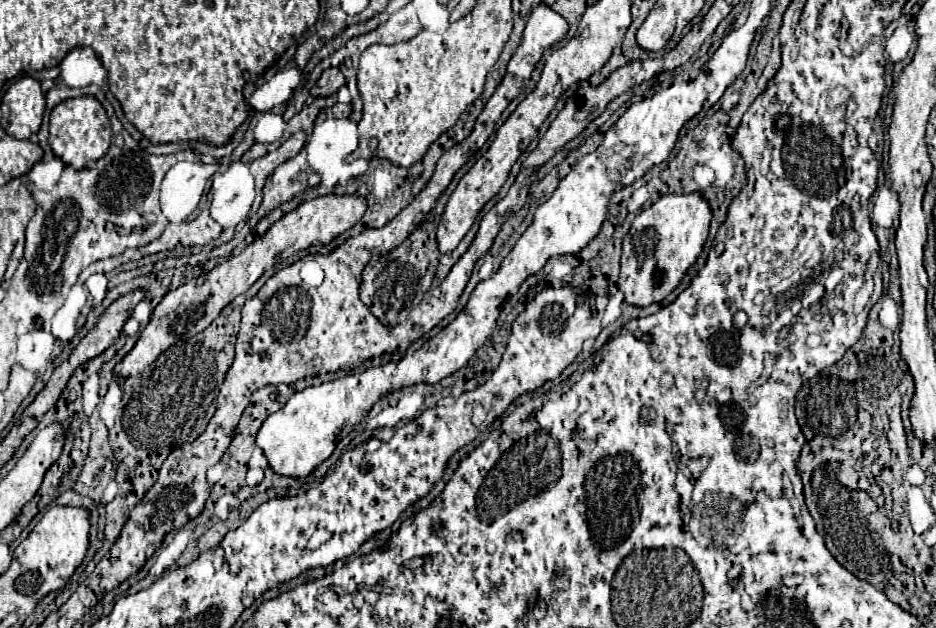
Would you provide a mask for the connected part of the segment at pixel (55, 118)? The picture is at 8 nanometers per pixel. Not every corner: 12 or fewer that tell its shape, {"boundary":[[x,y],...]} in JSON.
{"boundary":[[96,97],[52,109],[50,145],[84,169],[108,153],[110,119]]}

